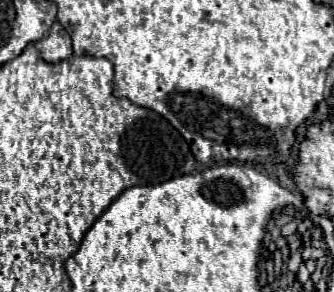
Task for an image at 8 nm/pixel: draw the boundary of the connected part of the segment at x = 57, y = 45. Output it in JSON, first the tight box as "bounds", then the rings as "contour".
{"bounds":[35,21,73,63],"contour":[[[57,21],[51,25],[47,37],[37,41],[35,47],[37,47],[41,59],[45,59],[47,63],[61,63],[63,59],[69,59],[73,55],[71,37]]]}

